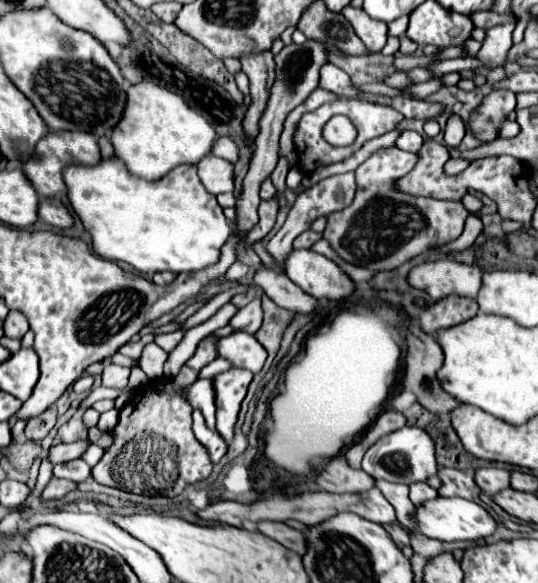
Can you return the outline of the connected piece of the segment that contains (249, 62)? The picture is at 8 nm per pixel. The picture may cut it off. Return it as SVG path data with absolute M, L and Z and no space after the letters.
M257 53L257 55L245 55L241 59L243 73L249 77L251 87L251 105L243 119L243 131L247 141L251 143L255 135L259 133L259 119L267 107L269 91L275 79L275 67L273 67L273 53Z

